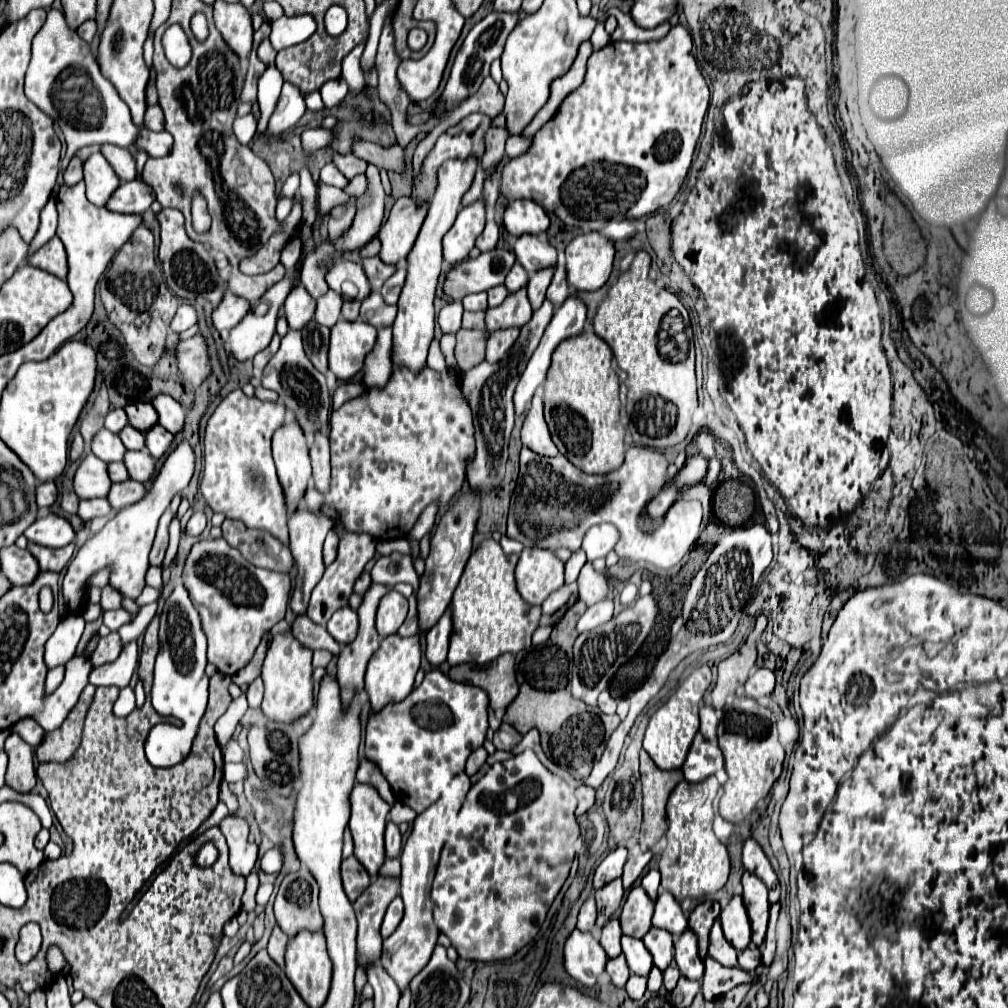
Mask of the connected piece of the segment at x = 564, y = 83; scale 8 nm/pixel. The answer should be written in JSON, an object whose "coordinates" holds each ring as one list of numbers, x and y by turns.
{"coordinates":[[585,41,585,43,579,47,579,55,577,55,573,67,571,67,561,79,557,79,557,81,553,83,549,103,539,111,537,119,533,121,533,125,529,125,529,127,523,131,525,137,535,135,535,133,557,113,557,109,559,109,559,105,563,103,563,99,565,99,569,93,573,93,573,91,583,83,585,65,587,65,587,59,589,59,591,53,593,53,593,45,591,45,591,41]]}

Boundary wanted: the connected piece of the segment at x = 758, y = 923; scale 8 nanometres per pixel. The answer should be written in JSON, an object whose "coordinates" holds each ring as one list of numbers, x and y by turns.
{"coordinates":[[743,873,743,903,747,909,747,915,751,919,751,941,755,945,761,945,767,931,769,921,769,901,767,901,767,887,757,879,753,873]]}

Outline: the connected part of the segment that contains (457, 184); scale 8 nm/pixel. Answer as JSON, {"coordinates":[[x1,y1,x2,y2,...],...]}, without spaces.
{"coordinates":[[467,157,467,159,447,159,439,167,439,185,437,193,429,203,427,217,423,221,421,233,415,241,413,251,407,257,407,281,401,293,401,299,397,303,399,313,393,323,393,349,391,349,391,361,393,369,397,367,407,367,411,373,421,373,427,361,427,351,433,339,435,331,435,309,433,309,433,299,435,299,435,287,437,279,441,273,441,263,443,263,443,253,441,253,441,239,453,225,459,203,463,193,471,187,473,177,477,171,477,159]]}

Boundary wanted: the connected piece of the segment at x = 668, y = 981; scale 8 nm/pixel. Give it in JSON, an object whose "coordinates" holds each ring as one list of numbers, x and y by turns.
{"coordinates":[[671,963,665,971,663,971,663,987,667,989,667,991,673,991,673,987,677,985,677,979,681,977,681,973,679,973,679,969]]}

